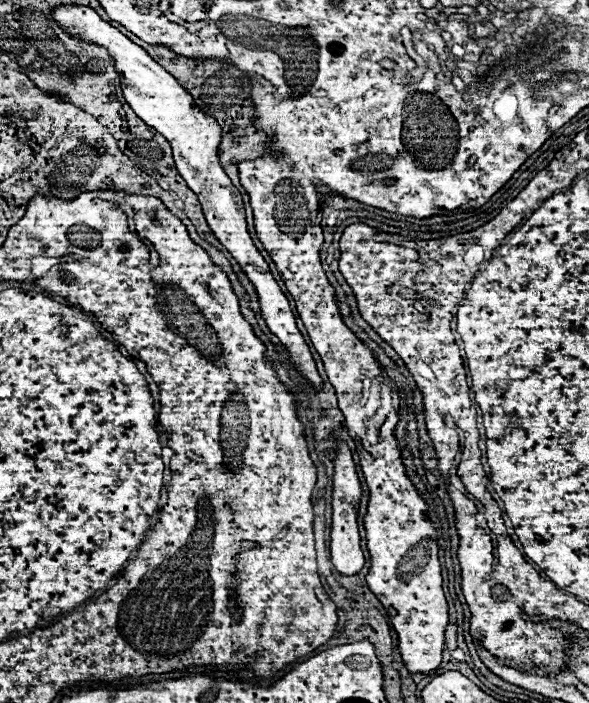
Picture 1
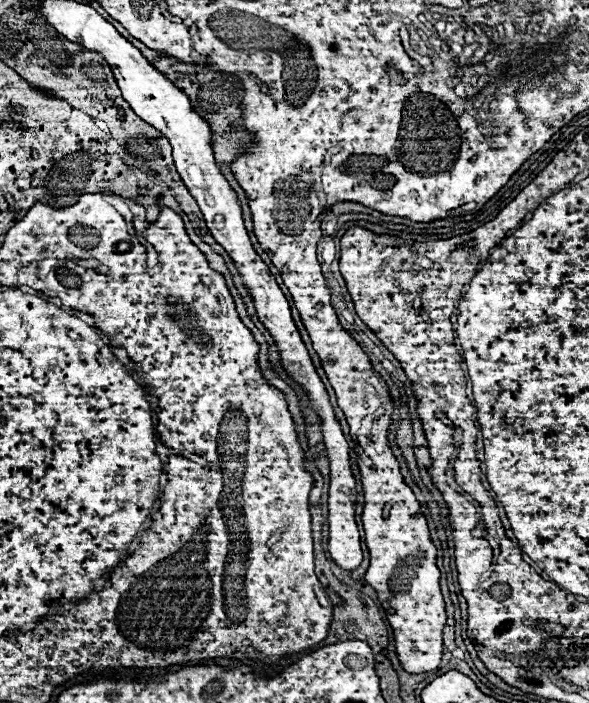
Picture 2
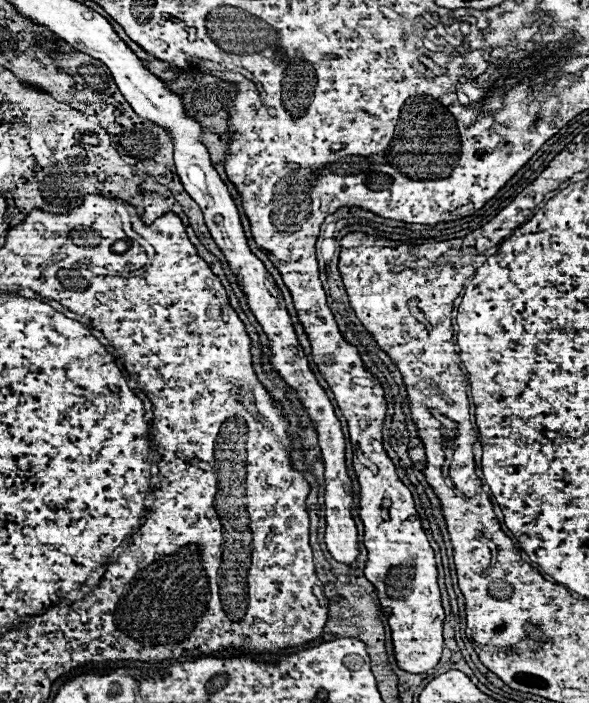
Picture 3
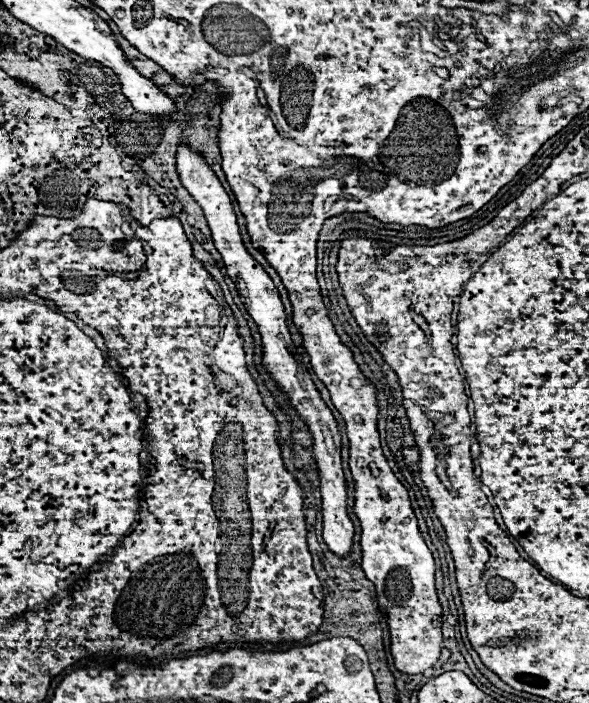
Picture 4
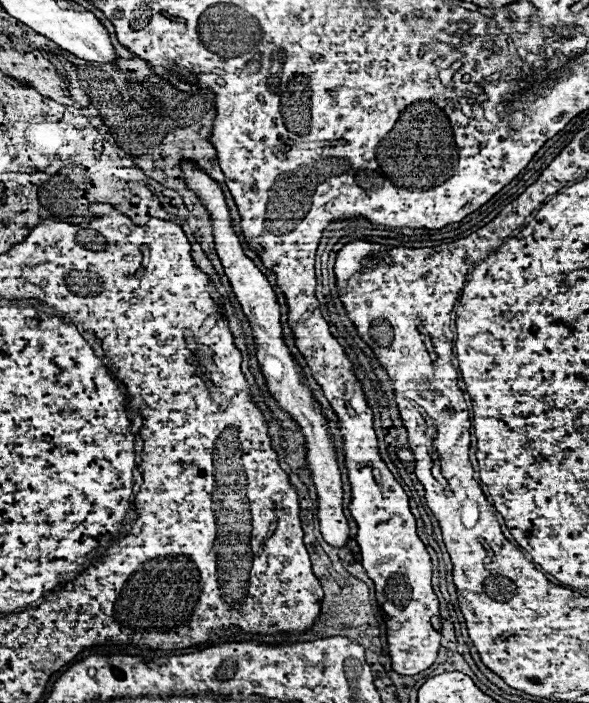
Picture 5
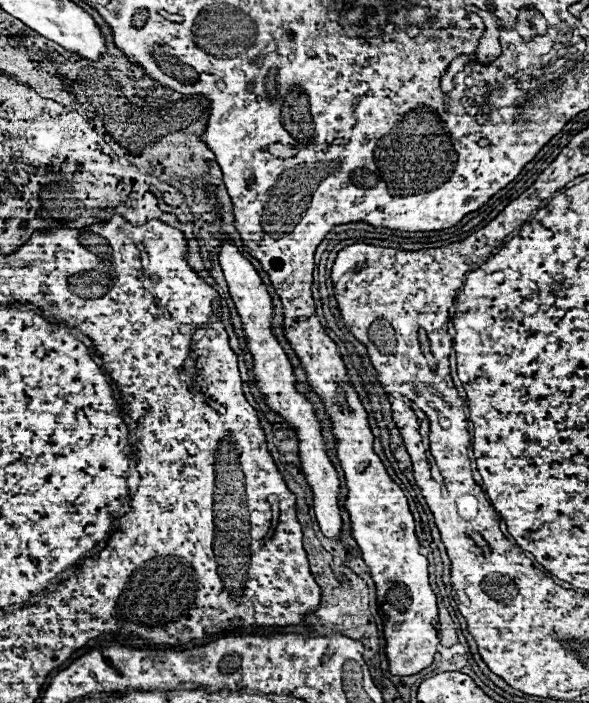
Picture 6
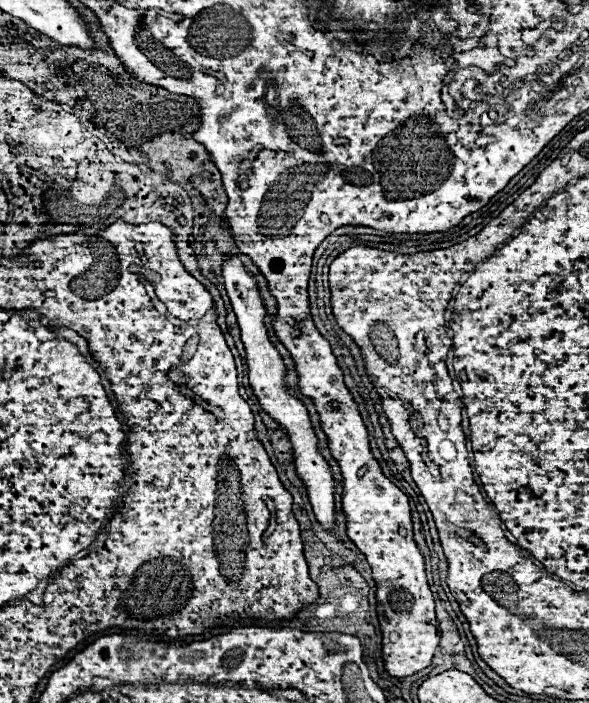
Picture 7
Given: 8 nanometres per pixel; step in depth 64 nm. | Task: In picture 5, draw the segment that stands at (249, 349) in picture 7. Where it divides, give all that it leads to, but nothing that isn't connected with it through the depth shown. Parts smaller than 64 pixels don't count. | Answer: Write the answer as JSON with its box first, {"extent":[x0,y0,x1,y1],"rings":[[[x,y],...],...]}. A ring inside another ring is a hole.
{"extent":[184,160,348,548],"rings":[[[186,160],[184,162],[184,176],[186,176],[186,184],[190,190],[194,190],[206,210],[212,214],[212,226],[214,226],[214,238],[216,238],[216,252],[220,256],[220,262],[224,266],[224,272],[230,280],[232,292],[236,296],[236,300],[242,306],[242,312],[246,314],[250,328],[252,328],[252,336],[254,336],[254,346],[256,346],[256,358],[260,364],[260,372],[266,380],[266,388],[268,392],[274,396],[274,400],[278,402],[278,406],[288,412],[292,416],[292,420],[300,426],[304,438],[306,438],[306,462],[312,474],[312,482],[316,486],[318,492],[318,518],[320,518],[320,530],[322,536],[328,544],[332,544],[334,548],[344,548],[346,540],[348,540],[348,522],[346,516],[342,512],[342,480],[340,480],[340,468],[334,456],[334,446],[332,446],[332,438],[328,434],[328,426],[326,426],[326,418],[318,406],[318,402],[314,400],[312,392],[308,390],[308,386],[304,384],[304,378],[300,374],[300,370],[294,364],[294,358],[290,356],[284,340],[282,340],[282,326],[280,326],[280,306],[276,302],[276,294],[272,290],[272,286],[268,284],[266,276],[254,266],[254,262],[244,254],[238,236],[232,230],[230,224],[230,212],[228,206],[224,202],[224,194],[220,190],[220,186],[210,180],[210,176],[202,170],[198,170],[194,166],[194,162]]]}

